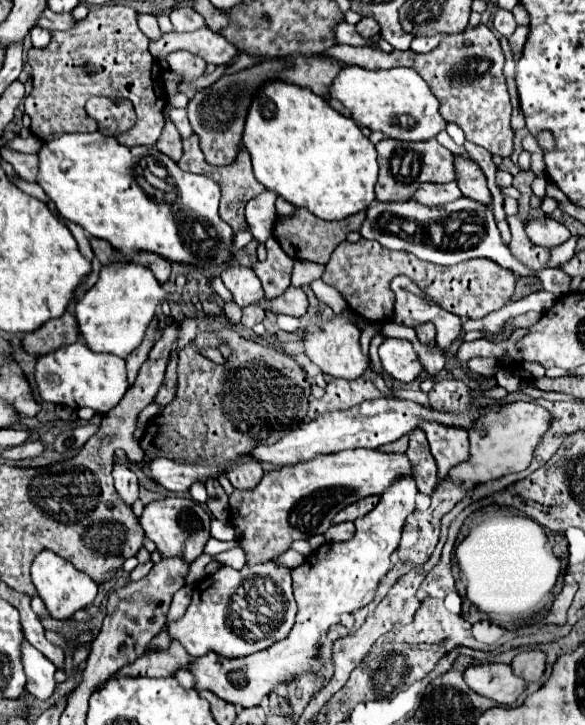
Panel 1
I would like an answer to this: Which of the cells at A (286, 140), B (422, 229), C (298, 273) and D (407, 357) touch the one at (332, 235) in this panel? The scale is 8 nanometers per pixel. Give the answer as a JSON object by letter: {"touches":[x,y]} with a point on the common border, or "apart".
{"A":{"touches":[324,218]},"B":{"touches":[363,221]},"C":{"touches":[310,261]},"D":"apart"}

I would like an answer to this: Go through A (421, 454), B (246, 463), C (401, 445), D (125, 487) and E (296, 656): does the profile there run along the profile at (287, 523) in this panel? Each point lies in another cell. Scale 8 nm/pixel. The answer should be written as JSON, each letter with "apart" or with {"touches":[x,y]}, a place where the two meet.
{"A":{"touches":[409,463]},"B":{"touches":[251,487]},"C":{"touches":[388,452]},"D":"apart","E":{"touches":[393,481]}}

